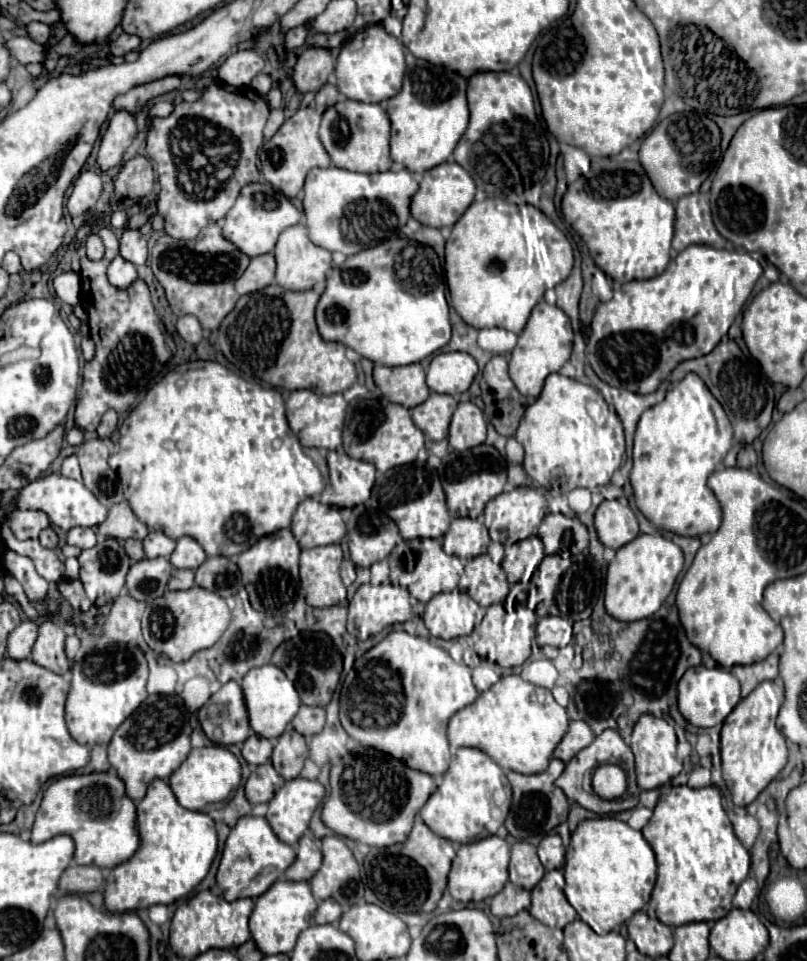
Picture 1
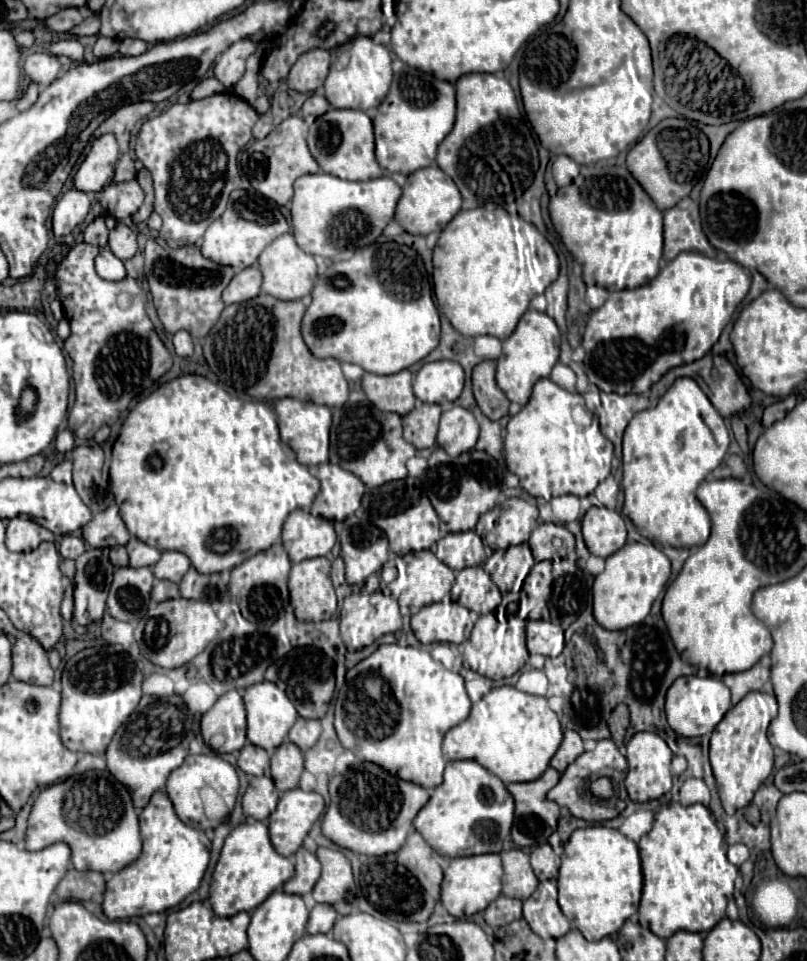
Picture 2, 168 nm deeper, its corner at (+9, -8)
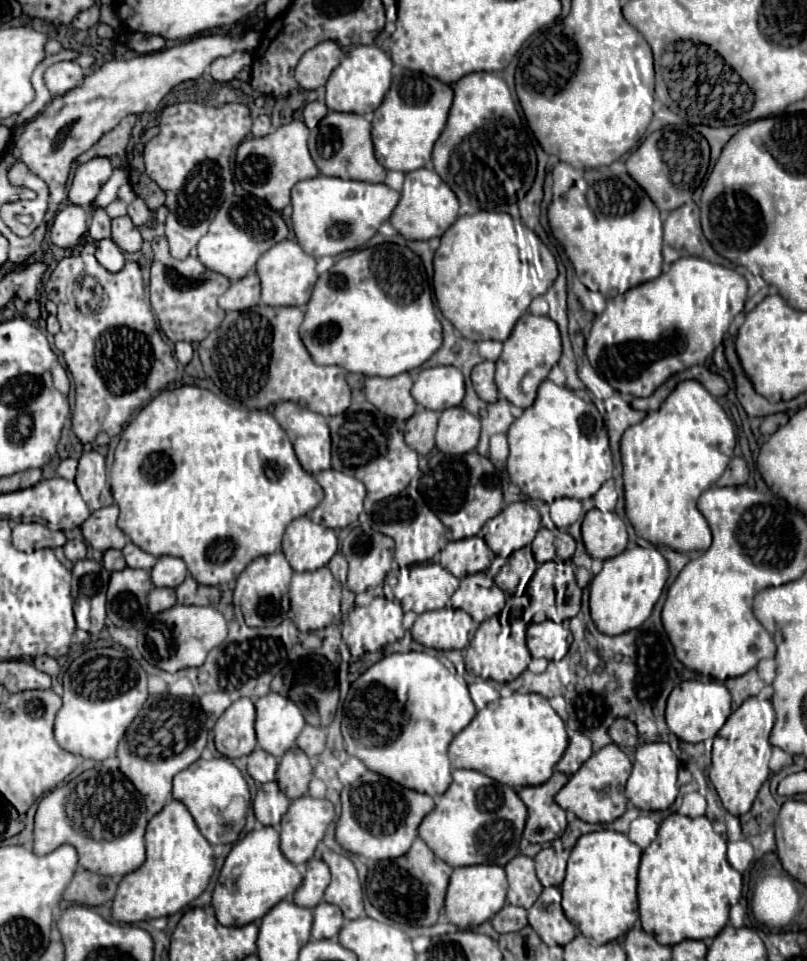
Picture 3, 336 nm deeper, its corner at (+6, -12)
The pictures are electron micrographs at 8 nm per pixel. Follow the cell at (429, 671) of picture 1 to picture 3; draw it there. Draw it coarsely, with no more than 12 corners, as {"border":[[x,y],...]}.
{"border":[[426,652],[388,654],[344,700],[346,752],[404,788],[452,782],[476,708]]}

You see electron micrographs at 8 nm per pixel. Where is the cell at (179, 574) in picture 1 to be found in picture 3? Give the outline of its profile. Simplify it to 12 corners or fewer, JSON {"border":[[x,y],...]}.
{"border":[[154,588],[148,596],[152,614],[176,604],[172,588]]}

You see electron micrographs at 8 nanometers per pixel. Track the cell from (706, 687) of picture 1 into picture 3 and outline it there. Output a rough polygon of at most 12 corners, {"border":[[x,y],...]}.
{"border":[[680,682],[666,724],[684,742],[714,738],[730,716],[724,682]]}

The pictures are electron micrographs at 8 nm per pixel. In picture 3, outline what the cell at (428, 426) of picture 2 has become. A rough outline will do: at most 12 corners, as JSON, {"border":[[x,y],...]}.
{"border":[[420,408],[404,428],[406,444],[434,448],[438,412]]}

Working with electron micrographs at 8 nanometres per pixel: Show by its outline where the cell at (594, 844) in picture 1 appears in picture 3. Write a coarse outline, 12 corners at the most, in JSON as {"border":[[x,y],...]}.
{"border":[[584,834],[560,886],[566,918],[596,944],[638,920],[642,848]]}

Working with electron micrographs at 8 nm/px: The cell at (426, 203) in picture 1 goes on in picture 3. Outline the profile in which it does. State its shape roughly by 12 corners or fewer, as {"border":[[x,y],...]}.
{"border":[[434,170],[406,174],[390,224],[406,240],[442,236],[458,198]]}

